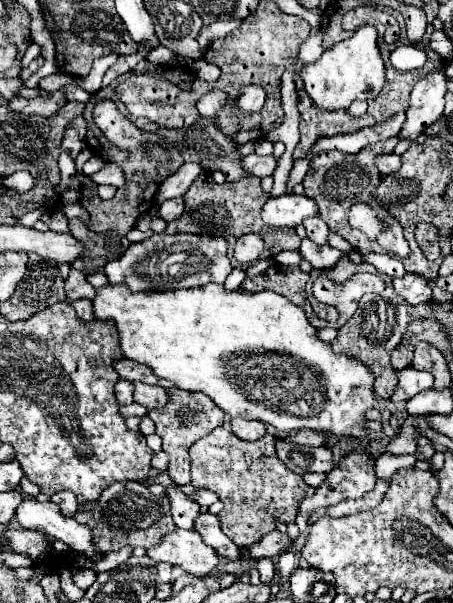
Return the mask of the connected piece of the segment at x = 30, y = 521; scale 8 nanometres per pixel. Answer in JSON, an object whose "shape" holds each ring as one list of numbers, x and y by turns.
{"shape":[[34,498,22,500,16,510,16,520,24,528,46,530,46,534,66,542,74,552,84,554,92,562,104,556,92,542,92,530,74,518,66,518,54,502,38,502]]}

